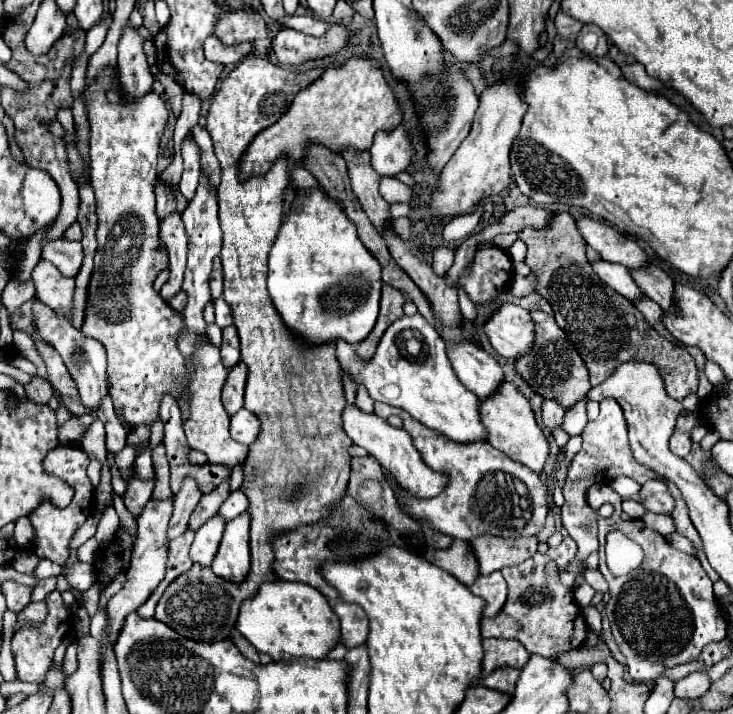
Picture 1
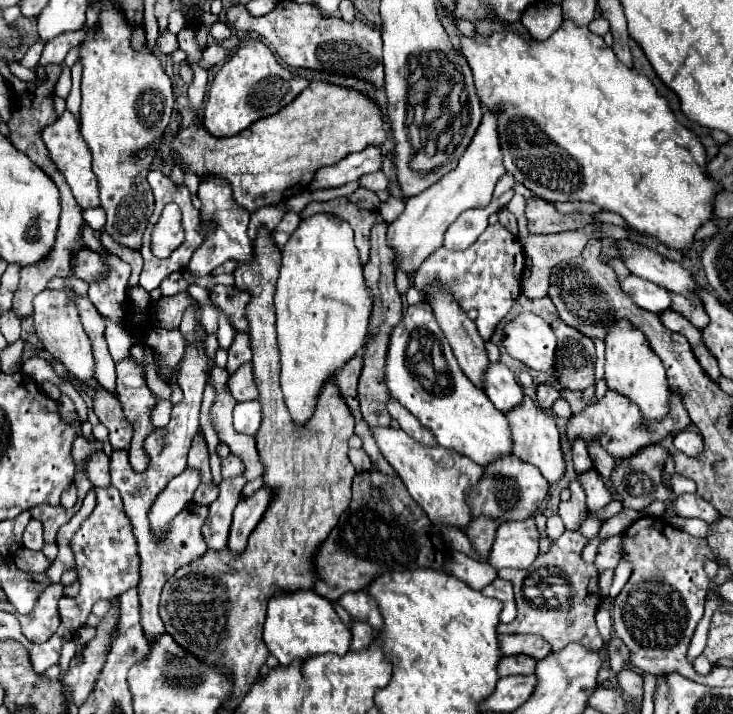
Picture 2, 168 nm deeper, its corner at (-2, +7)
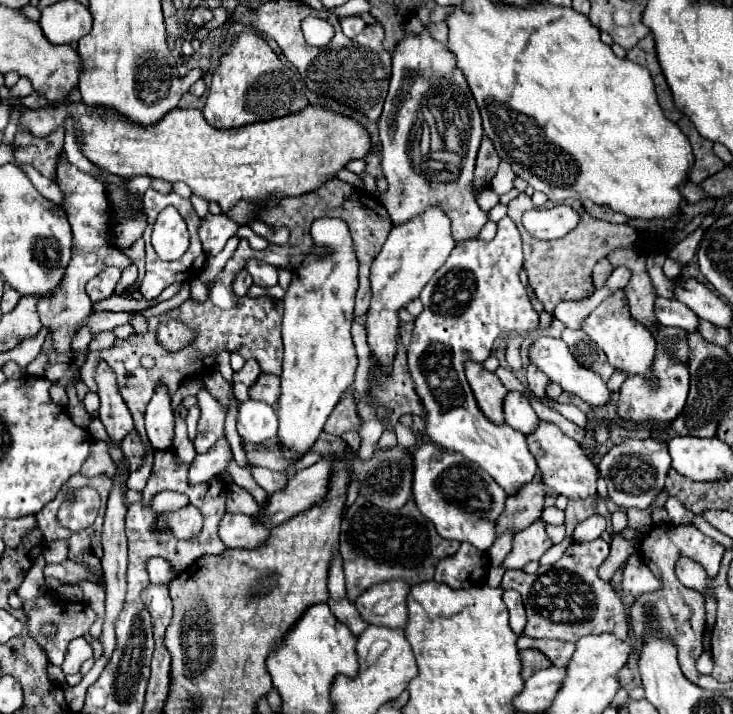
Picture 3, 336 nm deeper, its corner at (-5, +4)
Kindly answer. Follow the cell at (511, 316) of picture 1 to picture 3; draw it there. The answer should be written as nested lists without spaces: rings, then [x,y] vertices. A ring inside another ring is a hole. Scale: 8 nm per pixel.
[[[541,336],[541,338],[537,338],[537,340],[527,348],[527,356],[529,356],[531,364],[535,364],[541,372],[545,372],[545,374],[549,376],[551,382],[555,382],[555,384],[559,384],[563,390],[567,390],[567,392],[571,392],[571,394],[575,394],[575,396],[579,396],[579,398],[583,398],[583,400],[585,400],[587,404],[591,404],[593,408],[599,408],[599,406],[603,406],[603,404],[609,402],[611,392],[607,390],[605,382],[603,382],[595,372],[591,372],[591,370],[587,370],[587,368],[583,368],[583,366],[577,364],[577,360],[571,356],[571,352],[569,352],[569,348],[567,348],[567,344],[565,344],[563,340],[551,338],[551,336]]]

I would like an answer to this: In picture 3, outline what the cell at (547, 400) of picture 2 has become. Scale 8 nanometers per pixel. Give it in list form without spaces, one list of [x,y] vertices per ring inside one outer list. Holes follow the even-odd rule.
[[[533,364],[527,366],[527,382],[529,382],[529,388],[531,388],[531,392],[535,394],[535,398],[539,398],[541,402],[547,402],[547,400],[549,400],[545,388],[547,388],[547,384],[549,384],[551,380],[547,378],[547,374],[543,374],[541,370],[537,370]]]

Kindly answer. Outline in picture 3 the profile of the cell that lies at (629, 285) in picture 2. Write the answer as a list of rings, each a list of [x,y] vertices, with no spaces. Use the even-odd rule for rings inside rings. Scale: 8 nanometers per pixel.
[[[667,298],[655,300],[655,318],[663,326],[677,326],[687,332],[697,330],[699,324],[699,318],[693,314],[691,308],[687,308],[683,302],[667,300]]]

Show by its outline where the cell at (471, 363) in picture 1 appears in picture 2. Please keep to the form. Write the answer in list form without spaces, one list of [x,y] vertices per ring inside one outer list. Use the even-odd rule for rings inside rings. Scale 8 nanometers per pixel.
[[[490,363],[484,377],[486,377],[484,393],[488,395],[488,399],[494,403],[498,411],[508,413],[522,403],[524,391],[504,363]]]

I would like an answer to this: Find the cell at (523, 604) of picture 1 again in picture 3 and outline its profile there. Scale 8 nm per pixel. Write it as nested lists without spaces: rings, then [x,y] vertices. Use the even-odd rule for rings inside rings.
[[[601,538],[591,542],[571,542],[561,560],[553,566],[539,566],[535,574],[523,570],[507,570],[501,588],[515,588],[527,610],[525,636],[531,638],[555,638],[565,642],[577,642],[587,634],[611,632],[619,640],[629,636],[629,616],[621,596],[613,590],[609,582],[597,576],[597,568],[609,554],[609,544]]]

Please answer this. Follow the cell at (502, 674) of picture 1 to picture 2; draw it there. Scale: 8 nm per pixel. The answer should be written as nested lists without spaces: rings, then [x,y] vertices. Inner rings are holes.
[[[512,655],[512,657],[502,657],[498,663],[498,673],[500,677],[506,675],[530,675],[536,669],[536,659],[528,655]]]

